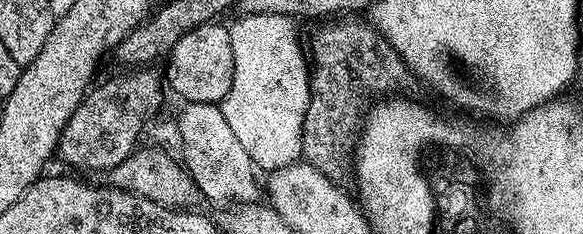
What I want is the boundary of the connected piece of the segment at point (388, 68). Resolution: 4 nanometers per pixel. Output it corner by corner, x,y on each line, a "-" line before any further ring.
355,18
324,21
311,38
311,50
309,46
311,99
305,112
301,158
336,184
352,177
357,131
373,99
398,95
413,78
393,44
370,21
358,22

